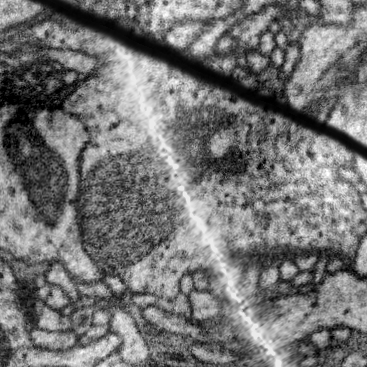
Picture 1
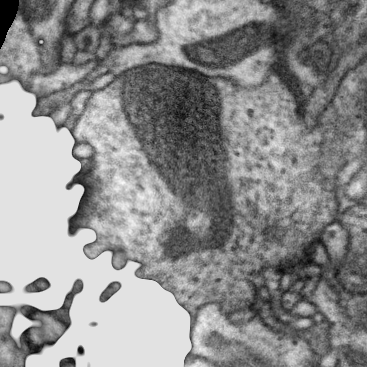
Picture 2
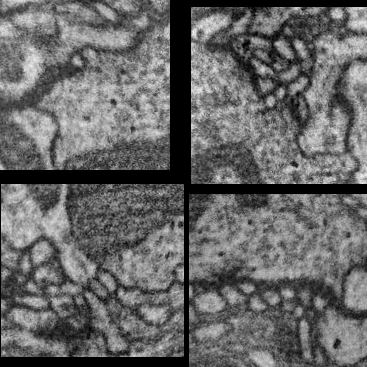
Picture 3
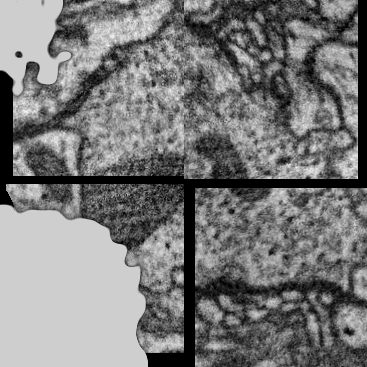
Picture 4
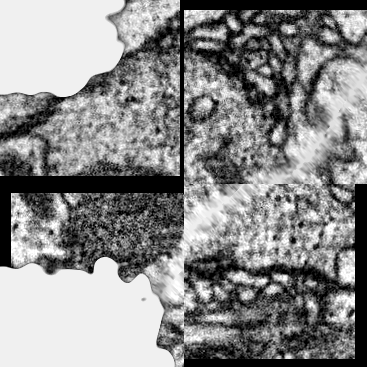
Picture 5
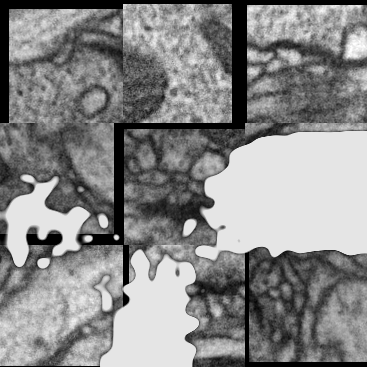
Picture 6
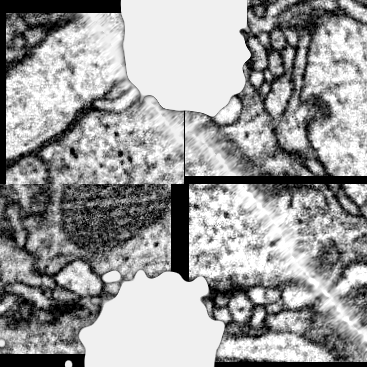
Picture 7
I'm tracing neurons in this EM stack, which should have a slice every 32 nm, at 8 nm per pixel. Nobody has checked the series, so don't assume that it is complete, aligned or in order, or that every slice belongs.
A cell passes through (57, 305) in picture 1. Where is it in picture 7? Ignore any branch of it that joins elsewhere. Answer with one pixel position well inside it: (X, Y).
(140, 186)

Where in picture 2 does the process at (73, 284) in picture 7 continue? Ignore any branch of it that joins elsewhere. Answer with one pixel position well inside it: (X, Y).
(225, 36)

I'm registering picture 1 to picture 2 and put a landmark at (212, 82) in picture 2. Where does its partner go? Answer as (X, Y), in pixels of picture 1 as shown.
(85, 174)

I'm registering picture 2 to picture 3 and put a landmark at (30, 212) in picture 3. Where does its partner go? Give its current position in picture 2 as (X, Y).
(185, 34)

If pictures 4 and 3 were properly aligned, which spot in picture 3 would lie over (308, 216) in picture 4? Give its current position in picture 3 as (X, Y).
(304, 220)

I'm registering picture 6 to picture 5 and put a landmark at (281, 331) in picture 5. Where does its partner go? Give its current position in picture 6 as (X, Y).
(288, 106)

